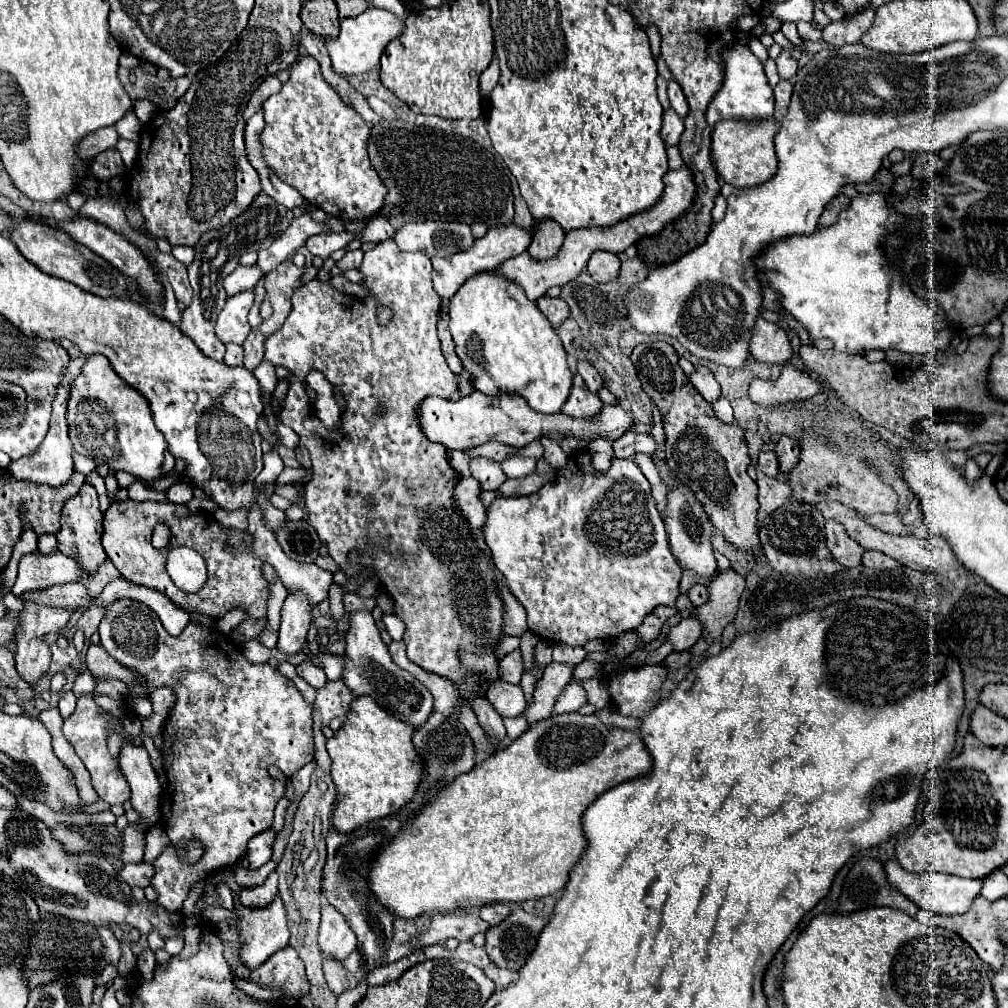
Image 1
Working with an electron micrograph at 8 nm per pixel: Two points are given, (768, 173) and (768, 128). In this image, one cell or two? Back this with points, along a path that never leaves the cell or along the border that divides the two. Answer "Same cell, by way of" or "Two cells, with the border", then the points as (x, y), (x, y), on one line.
Same cell, by way of (771, 170)

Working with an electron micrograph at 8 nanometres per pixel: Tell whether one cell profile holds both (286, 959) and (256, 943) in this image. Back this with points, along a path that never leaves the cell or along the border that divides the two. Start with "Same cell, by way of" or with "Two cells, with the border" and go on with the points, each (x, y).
Two cells, with the border (259, 967), (262, 966), (269, 958), (271, 958), (273, 954), (278, 953), (279, 950), (283, 950), (283, 948), (286, 948), (288, 945)

